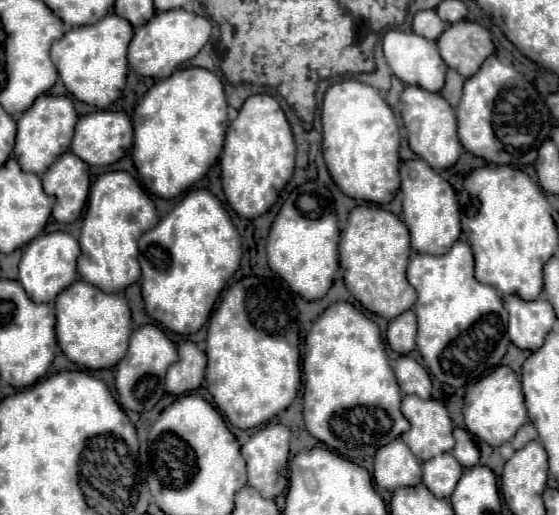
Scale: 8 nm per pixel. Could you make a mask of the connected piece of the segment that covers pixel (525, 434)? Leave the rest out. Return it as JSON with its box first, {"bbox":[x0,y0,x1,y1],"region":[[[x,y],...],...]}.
{"bbox":[512,422,538,450],"region":[[[528,422],[528,424],[524,424],[524,426],[518,430],[518,434],[516,434],[514,440],[512,440],[512,446],[514,446],[514,450],[520,450],[520,448],[524,448],[528,442],[532,442],[532,440],[538,440],[538,432],[536,432],[536,428]]]}

